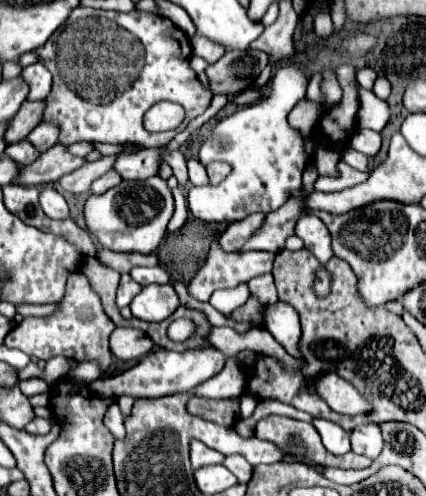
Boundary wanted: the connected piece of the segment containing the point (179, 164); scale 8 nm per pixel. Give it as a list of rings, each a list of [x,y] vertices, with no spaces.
[[[171,150],[171,152],[163,154],[163,160],[173,168],[173,174],[179,180],[179,186],[185,186],[185,182],[187,182],[187,166],[185,166],[183,152],[181,150]]]

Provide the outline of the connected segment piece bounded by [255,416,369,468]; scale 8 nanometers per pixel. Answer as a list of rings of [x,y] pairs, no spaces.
[[[267,416],[257,422],[255,436],[262,440],[275,442],[275,444],[283,446],[285,450],[287,450],[287,446],[291,446],[291,440],[297,440],[301,444],[301,448],[297,448],[297,450],[303,452],[307,458],[311,458],[319,466],[335,466],[335,468],[369,466],[367,464],[369,460],[357,456],[355,452],[347,452],[347,456],[331,456],[323,448],[319,434],[315,432],[315,428],[309,422],[299,422],[299,420],[285,418],[285,416]]]

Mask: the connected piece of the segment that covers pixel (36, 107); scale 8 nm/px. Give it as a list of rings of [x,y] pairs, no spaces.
[[[45,100],[39,102],[25,102],[19,112],[9,122],[7,130],[7,142],[19,142],[29,136],[29,132],[43,120],[45,114]]]

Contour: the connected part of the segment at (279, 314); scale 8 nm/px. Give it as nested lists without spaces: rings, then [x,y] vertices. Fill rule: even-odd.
[[[277,302],[273,306],[265,308],[263,314],[265,328],[275,336],[275,340],[291,354],[301,358],[299,342],[301,342],[301,326],[299,326],[299,316],[297,312],[283,302]]]

